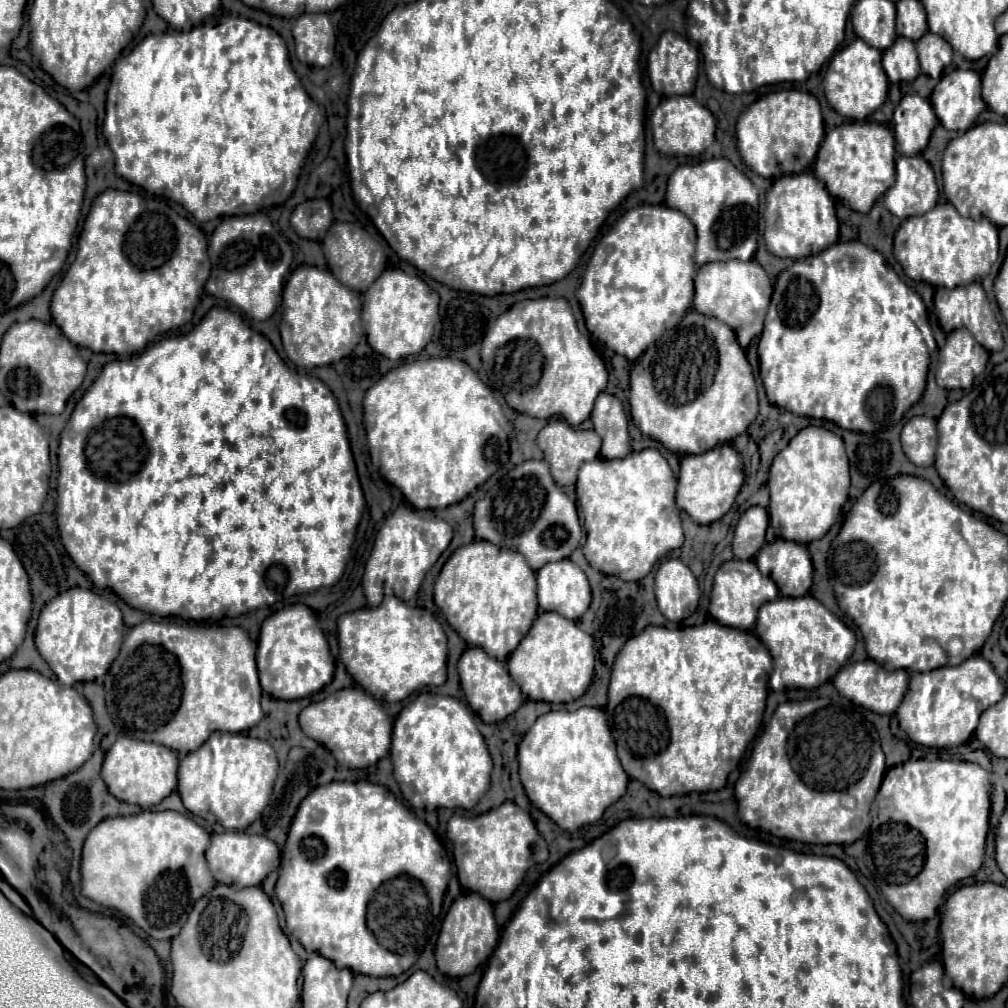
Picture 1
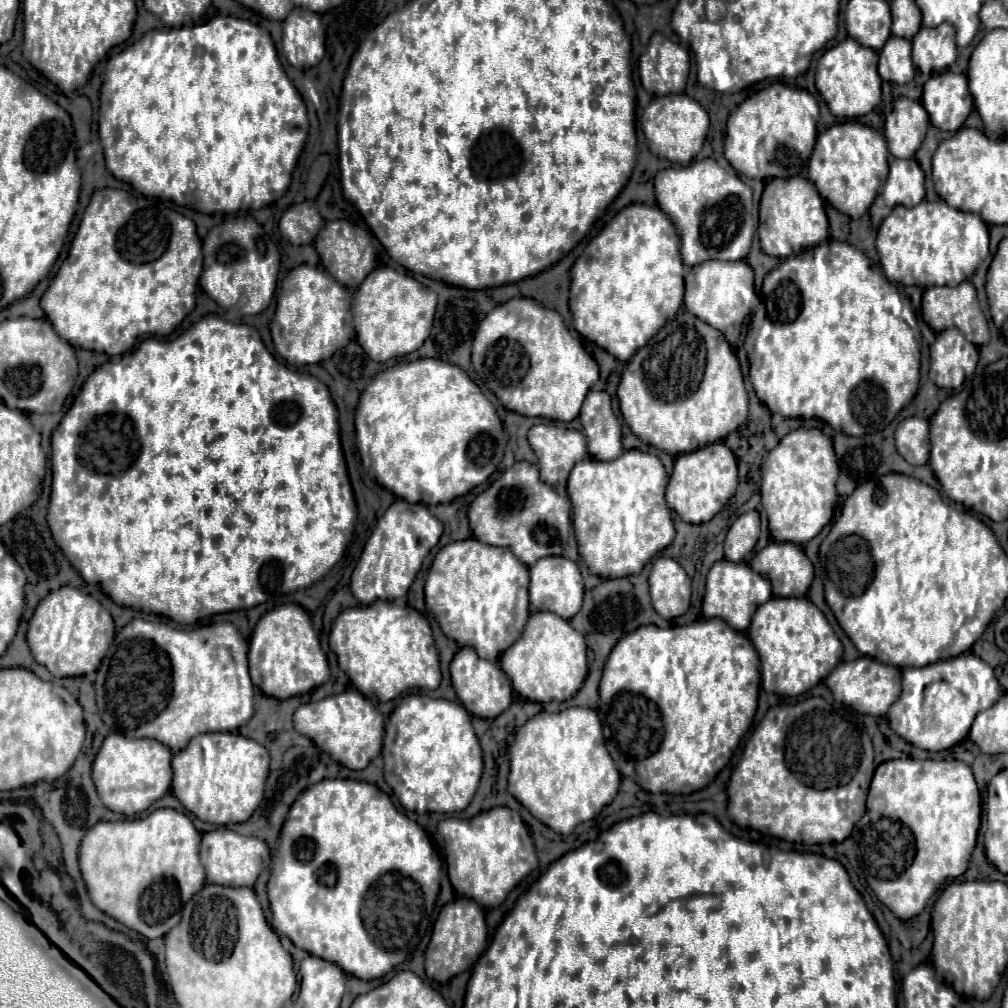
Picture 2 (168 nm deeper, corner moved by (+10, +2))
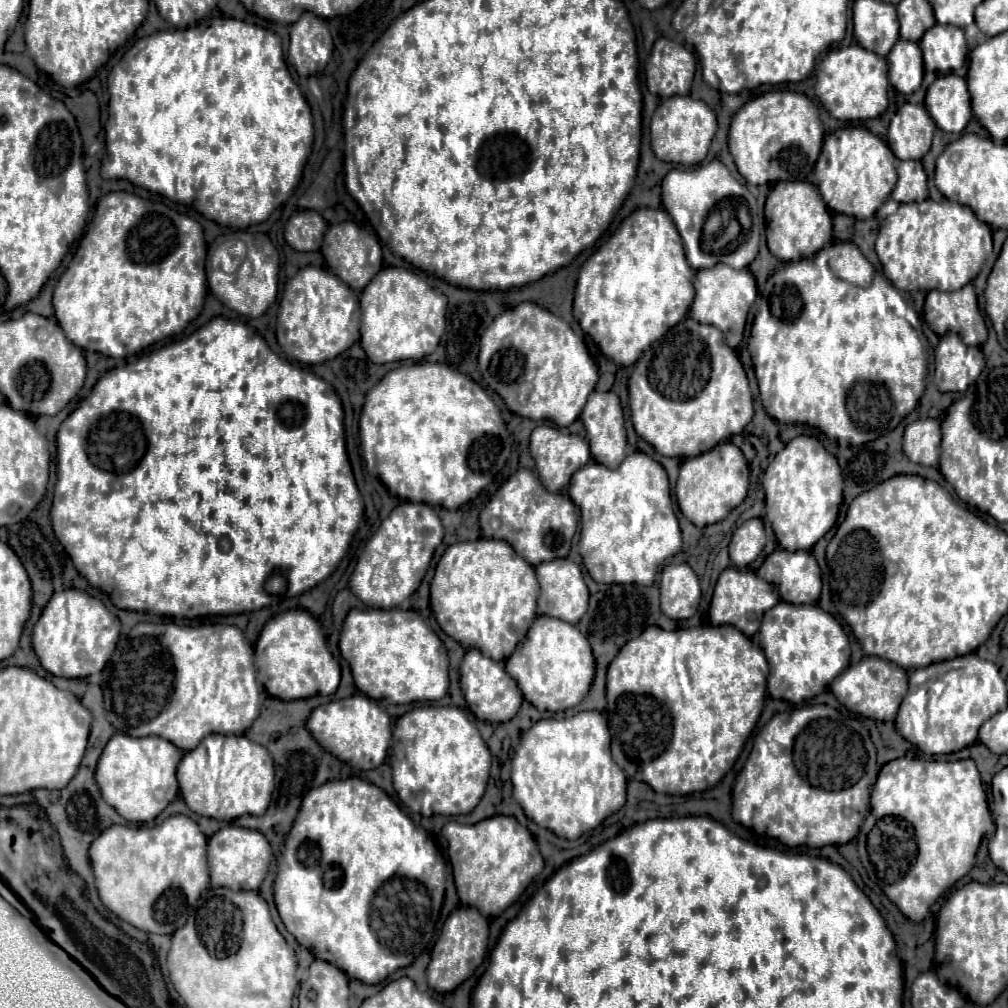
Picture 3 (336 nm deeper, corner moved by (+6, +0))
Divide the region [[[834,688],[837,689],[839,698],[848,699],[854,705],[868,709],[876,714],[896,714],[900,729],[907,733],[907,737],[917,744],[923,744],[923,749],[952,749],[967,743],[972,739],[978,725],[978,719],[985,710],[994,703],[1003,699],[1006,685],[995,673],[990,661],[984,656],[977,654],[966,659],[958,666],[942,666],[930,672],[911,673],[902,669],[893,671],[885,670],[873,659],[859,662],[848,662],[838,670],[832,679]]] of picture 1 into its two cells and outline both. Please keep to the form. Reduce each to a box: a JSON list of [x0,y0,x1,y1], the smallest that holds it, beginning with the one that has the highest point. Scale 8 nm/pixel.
[[896,653,1007,751],[832,659,910,715]]

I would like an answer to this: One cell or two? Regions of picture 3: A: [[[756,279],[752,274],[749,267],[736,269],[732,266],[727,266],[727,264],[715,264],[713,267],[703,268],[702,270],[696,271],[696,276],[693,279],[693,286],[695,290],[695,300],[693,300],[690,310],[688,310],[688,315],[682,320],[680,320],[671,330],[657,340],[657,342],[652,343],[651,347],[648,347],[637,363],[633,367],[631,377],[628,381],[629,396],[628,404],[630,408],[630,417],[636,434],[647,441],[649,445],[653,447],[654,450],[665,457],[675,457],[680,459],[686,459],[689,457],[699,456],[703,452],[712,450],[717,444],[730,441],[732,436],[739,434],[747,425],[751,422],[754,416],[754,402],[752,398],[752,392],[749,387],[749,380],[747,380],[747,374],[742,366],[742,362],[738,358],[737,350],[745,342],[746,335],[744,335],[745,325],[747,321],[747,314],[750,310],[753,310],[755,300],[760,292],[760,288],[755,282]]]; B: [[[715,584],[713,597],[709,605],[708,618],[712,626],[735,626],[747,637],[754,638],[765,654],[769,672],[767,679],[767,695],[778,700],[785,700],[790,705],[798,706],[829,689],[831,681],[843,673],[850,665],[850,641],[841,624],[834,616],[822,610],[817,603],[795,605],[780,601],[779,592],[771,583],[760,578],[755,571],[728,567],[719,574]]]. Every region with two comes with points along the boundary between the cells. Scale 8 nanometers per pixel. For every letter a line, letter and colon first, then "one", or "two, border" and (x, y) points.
A: two, border (687, 316), (703, 324), (715, 325), (722, 332), (725, 342), (736, 350)
B: two, border (779, 602), (775, 603), (762, 616), (754, 638)

